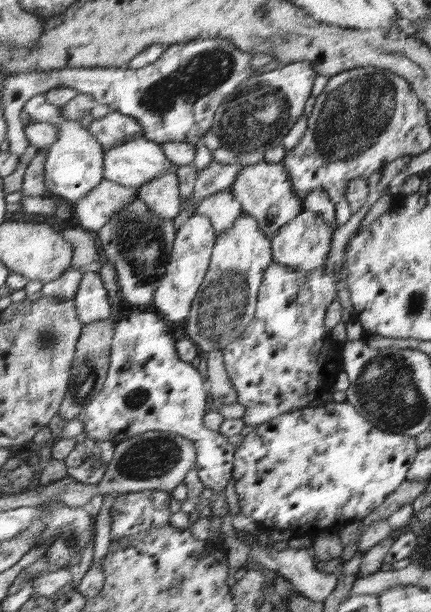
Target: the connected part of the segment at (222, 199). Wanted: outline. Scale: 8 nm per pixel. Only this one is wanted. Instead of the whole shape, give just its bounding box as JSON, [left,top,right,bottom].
[179,188,243,234]

